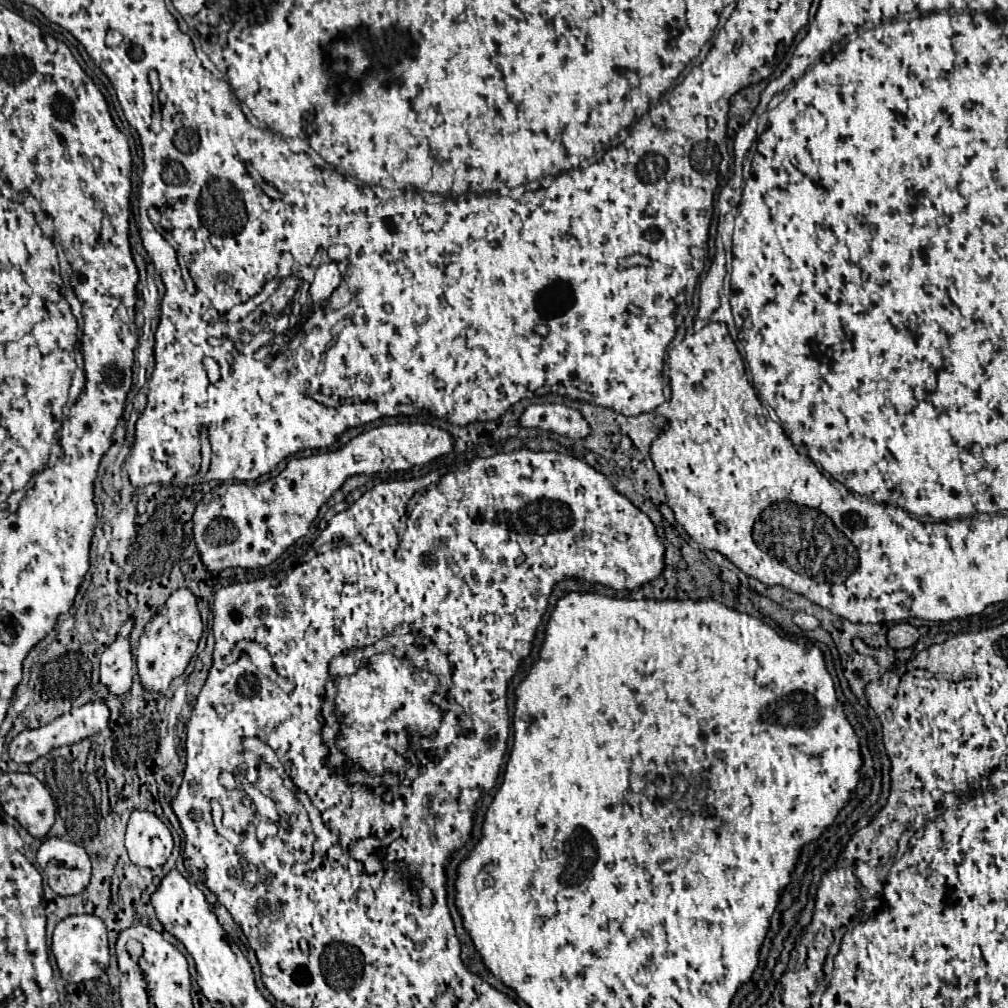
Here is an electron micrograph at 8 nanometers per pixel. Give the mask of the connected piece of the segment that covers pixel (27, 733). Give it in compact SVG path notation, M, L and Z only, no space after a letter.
M101 700L86 703L80 707L72 708L71 712L59 716L57 720L53 720L47 726L41 726L37 730L23 730L19 732L13 742L9 744L9 756L13 762L17 764L31 764L37 758L45 756L49 750L57 748L57 746L65 746L65 744L73 744L79 742L91 734L101 732L107 726L107 720L110 719L110 710Z

